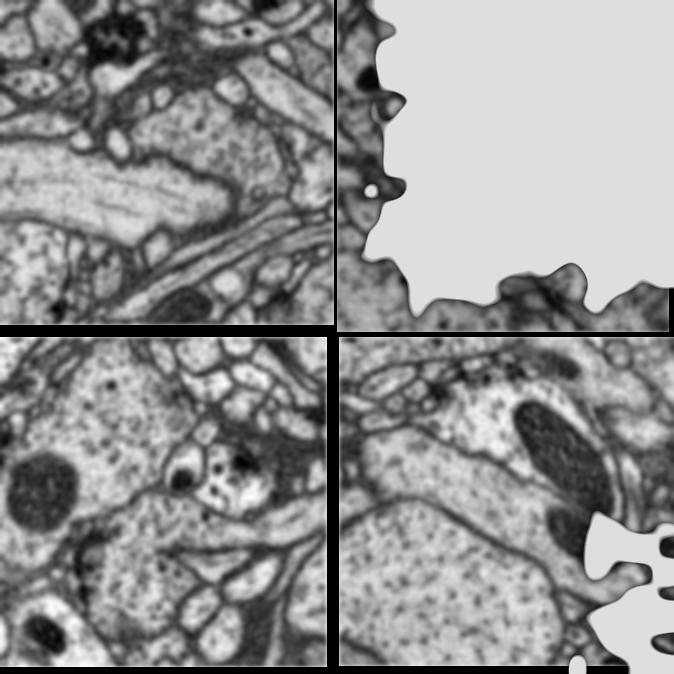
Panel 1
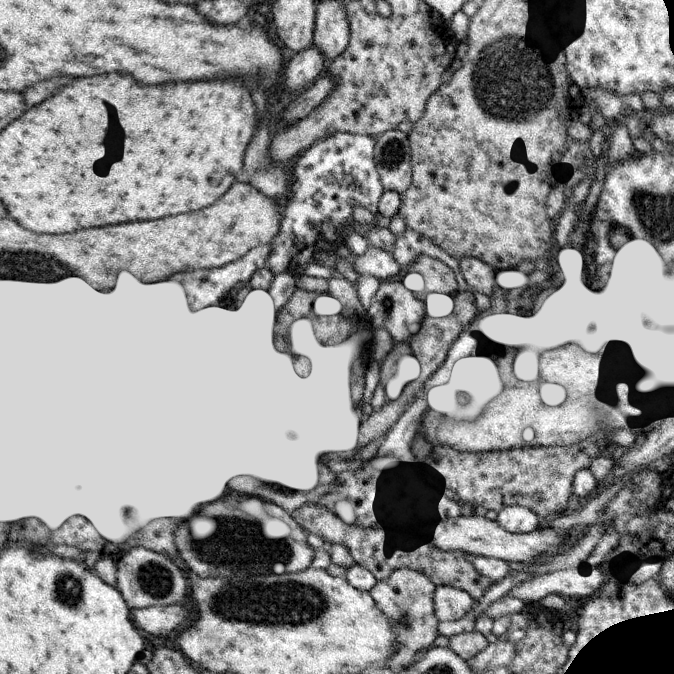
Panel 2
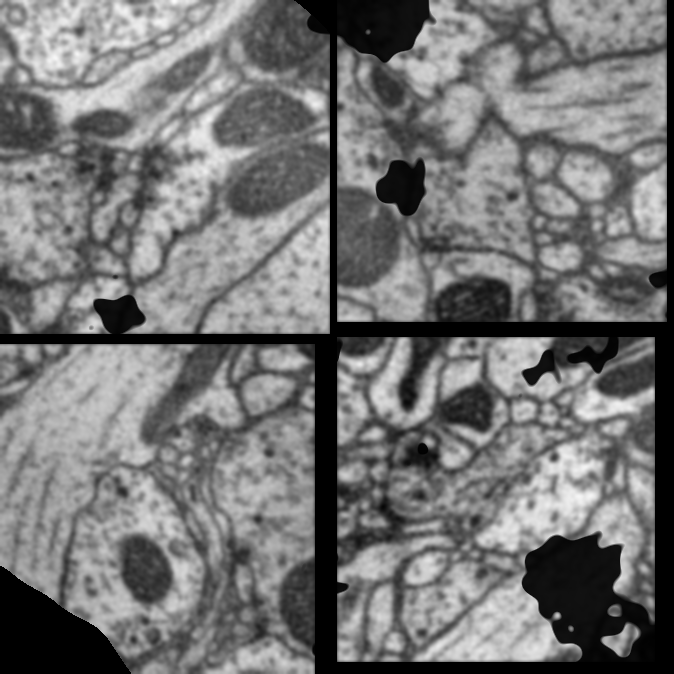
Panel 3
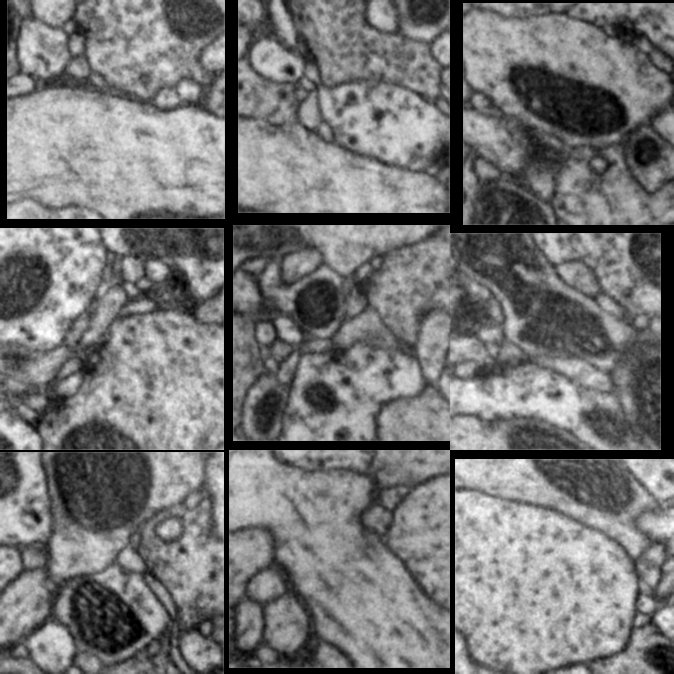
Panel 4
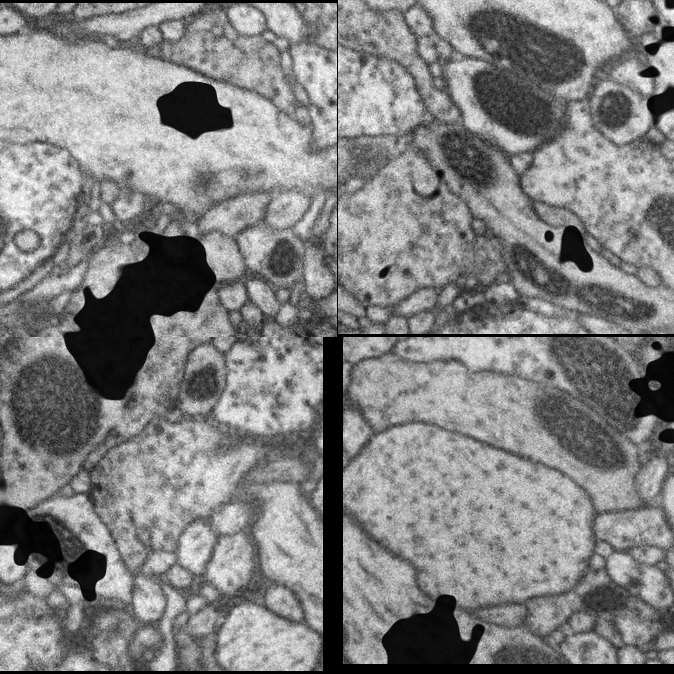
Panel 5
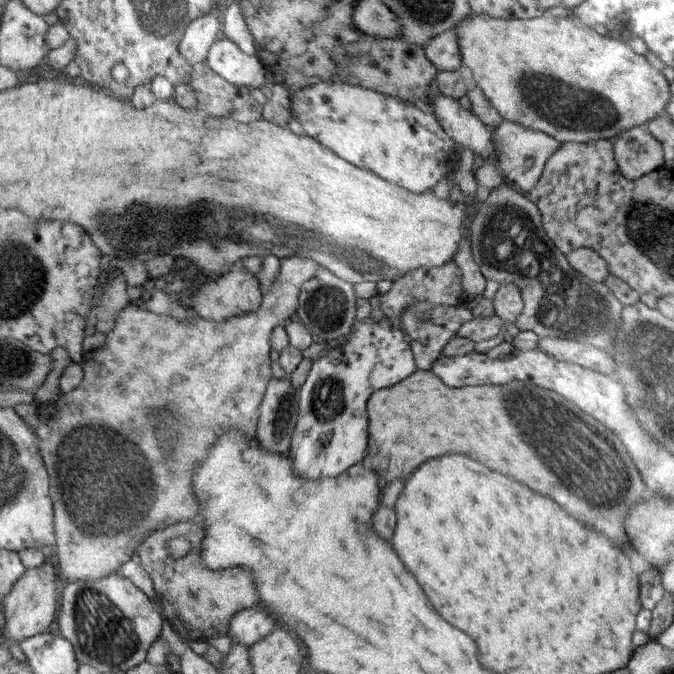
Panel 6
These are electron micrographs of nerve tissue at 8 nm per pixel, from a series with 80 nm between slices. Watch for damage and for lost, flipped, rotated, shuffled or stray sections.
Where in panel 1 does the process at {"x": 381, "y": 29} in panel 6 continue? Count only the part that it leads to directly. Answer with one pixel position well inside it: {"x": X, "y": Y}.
{"x": 329, "y": 32}

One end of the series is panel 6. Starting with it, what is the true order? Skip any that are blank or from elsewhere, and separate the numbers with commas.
6, 4, 3, 5, 2, 1

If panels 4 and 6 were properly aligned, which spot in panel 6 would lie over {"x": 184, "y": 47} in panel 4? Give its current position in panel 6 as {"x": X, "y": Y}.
{"x": 156, "y": 39}

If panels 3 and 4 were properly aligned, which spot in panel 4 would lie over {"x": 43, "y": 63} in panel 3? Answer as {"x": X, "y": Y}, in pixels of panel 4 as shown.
{"x": 572, "y": 213}

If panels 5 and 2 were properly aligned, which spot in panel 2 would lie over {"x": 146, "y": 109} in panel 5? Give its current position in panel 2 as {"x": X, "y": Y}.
{"x": 573, "y": 396}

